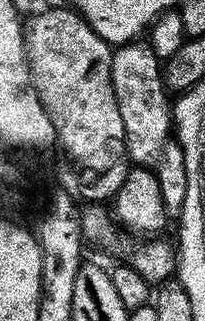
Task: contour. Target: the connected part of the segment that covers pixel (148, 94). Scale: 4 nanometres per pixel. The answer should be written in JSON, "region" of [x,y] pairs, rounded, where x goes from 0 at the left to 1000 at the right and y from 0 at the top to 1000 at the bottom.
{"region":[[[659,125],[551,159],[537,234],[585,361],[605,374],[615,470],[634,477],[639,508],[659,517],[766,508],[790,467],[839,430],[839,305],[820,290],[795,196],[727,128]]]}

